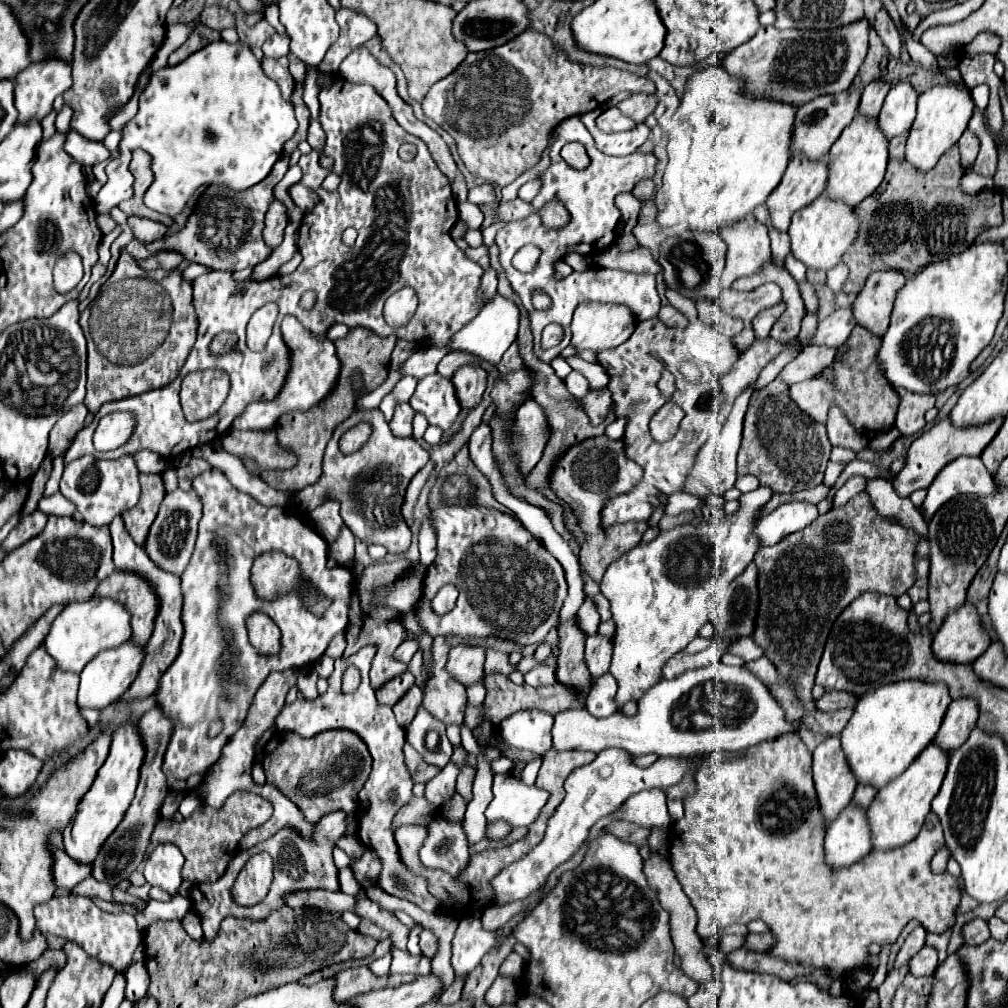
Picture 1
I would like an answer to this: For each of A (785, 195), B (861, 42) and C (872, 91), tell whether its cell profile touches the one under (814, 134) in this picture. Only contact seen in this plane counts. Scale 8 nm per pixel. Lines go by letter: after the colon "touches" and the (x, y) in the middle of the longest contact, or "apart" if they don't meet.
A: touches (807, 158)
B: touches (823, 95)
C: touches (858, 101)

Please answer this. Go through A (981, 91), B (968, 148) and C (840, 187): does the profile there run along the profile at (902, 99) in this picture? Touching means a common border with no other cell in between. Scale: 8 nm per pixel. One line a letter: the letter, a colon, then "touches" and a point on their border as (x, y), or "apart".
A: apart
B: apart
C: touches (880, 131)

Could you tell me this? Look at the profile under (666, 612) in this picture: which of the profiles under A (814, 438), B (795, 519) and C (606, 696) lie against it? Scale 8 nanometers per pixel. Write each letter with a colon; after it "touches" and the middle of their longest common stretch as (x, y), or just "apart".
A: touches (768, 486)
B: touches (752, 531)
C: touches (616, 691)

